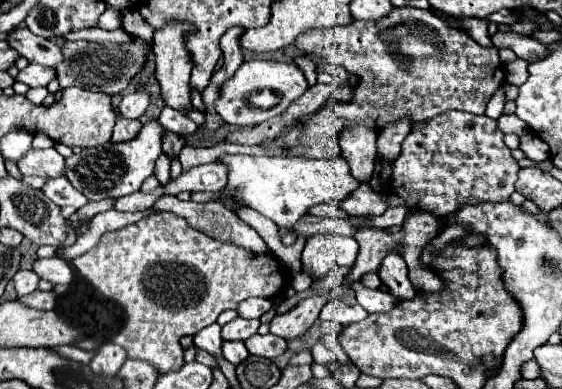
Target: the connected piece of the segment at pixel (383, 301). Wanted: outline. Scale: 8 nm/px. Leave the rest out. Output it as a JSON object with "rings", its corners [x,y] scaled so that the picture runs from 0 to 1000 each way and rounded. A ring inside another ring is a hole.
{"rings":[[[635,728],[632,738],[632,758],[635,758],[635,779],[653,799],[653,805],[678,805],[678,799],[692,799],[706,784],[706,769],[692,753],[692,748],[678,748],[678,743],[649,743],[642,728]]]}

